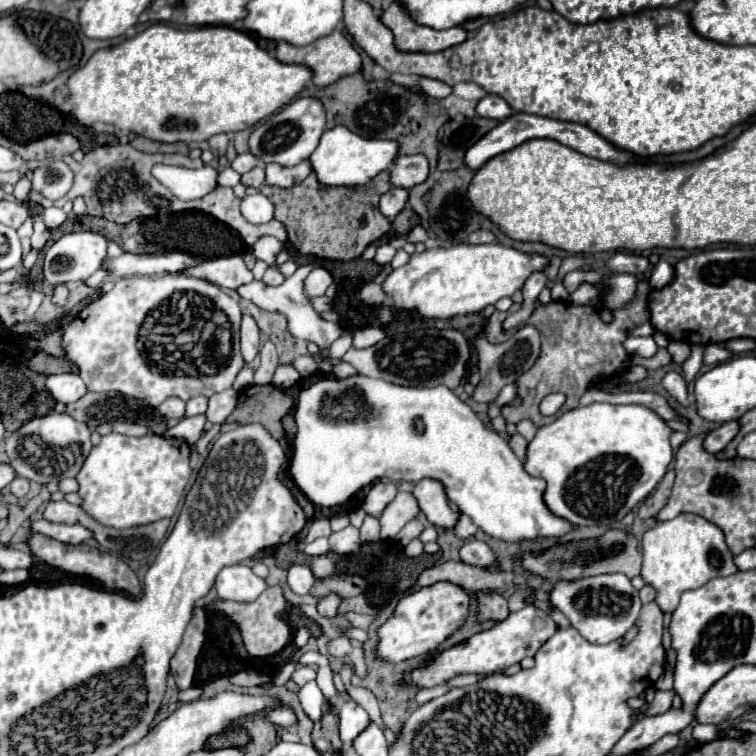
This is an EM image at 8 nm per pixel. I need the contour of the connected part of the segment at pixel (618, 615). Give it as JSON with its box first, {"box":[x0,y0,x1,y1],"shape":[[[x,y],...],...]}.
{"box":[549,575,641,643],"shape":[[[599,575],[595,579],[579,579],[575,583],[557,583],[549,601],[561,609],[571,625],[591,643],[611,643],[623,637],[639,619],[641,599],[639,591],[625,575]]]}

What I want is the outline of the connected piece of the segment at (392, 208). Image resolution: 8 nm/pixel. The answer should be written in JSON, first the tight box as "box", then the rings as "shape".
{"box":[379,187,407,221],"shape":[[[393,187],[389,193],[381,195],[379,199],[379,211],[391,221],[395,219],[395,215],[405,207],[407,203],[407,189],[401,189],[401,187]]]}

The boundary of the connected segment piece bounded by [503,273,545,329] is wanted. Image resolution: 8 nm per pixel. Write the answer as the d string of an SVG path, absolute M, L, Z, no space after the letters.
M535 273L527 279L527 283L523 285L523 303L521 303L521 309L517 313L511 313L505 321L503 321L503 329L513 329L515 325L521 325L525 323L533 311L535 311L535 305L537 305L537 297L541 293L541 289L545 287L545 273Z

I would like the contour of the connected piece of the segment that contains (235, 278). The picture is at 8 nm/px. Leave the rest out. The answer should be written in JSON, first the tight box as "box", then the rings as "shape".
{"box":[185,255,253,289],"shape":[[[229,255],[229,257],[217,257],[211,261],[205,261],[203,267],[193,267],[191,271],[185,271],[187,275],[207,279],[219,287],[237,289],[243,283],[253,281],[253,273],[247,269],[241,255]]]}

